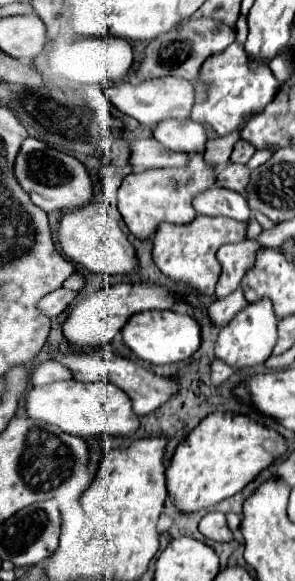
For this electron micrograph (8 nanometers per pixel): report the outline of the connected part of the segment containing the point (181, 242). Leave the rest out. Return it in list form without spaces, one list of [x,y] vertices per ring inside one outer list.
[[[198,216],[194,222],[186,226],[176,224],[160,224],[160,228],[154,234],[154,250],[152,258],[170,280],[184,284],[188,288],[196,288],[204,294],[214,294],[216,280],[222,272],[222,266],[216,258],[216,250],[222,244],[230,242],[242,242],[246,240],[246,222],[238,222],[232,218],[208,218]]]

